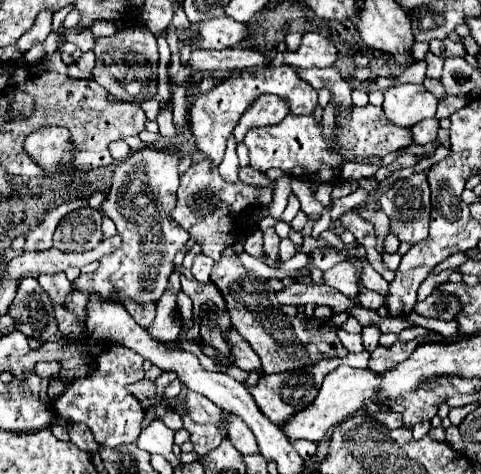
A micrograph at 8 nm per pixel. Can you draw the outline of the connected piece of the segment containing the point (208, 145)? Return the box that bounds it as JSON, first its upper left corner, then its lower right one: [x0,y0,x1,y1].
[186,64,318,168]

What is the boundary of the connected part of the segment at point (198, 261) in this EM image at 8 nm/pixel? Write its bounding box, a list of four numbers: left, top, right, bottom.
[192,254,214,282]

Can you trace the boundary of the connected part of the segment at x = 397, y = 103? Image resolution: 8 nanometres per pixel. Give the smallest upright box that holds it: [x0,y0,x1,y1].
[384,84,438,128]

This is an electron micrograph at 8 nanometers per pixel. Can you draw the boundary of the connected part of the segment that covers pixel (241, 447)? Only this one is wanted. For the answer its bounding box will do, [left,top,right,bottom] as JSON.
[220,414,260,454]

